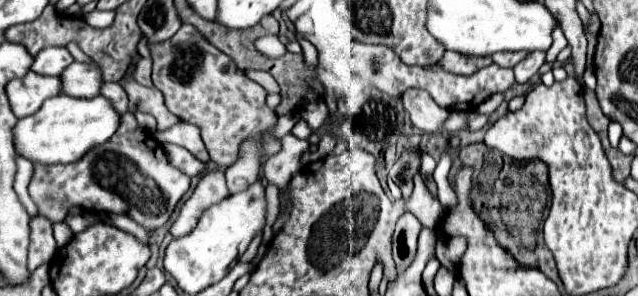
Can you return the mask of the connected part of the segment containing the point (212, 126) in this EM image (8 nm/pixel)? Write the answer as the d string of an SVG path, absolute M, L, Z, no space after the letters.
M182 25L178 29L178 33L174 37L170 37L168 41L150 45L150 53L152 53L152 61L154 61L154 67L152 67L154 87L164 93L166 107L176 117L180 117L186 123L198 125L202 129L202 139L206 143L212 163L216 163L218 167L230 167L234 161L238 161L240 147L246 139L258 139L264 145L262 157L276 155L280 151L280 139L272 139L268 133L274 127L274 123L278 121L278 117L266 105L266 91L262 91L262 87L258 83L250 81L244 71L238 71L238 67L234 67L232 59L228 55L224 55L222 51L218 51L214 45L210 45L200 35L198 29L194 29L192 25Z

